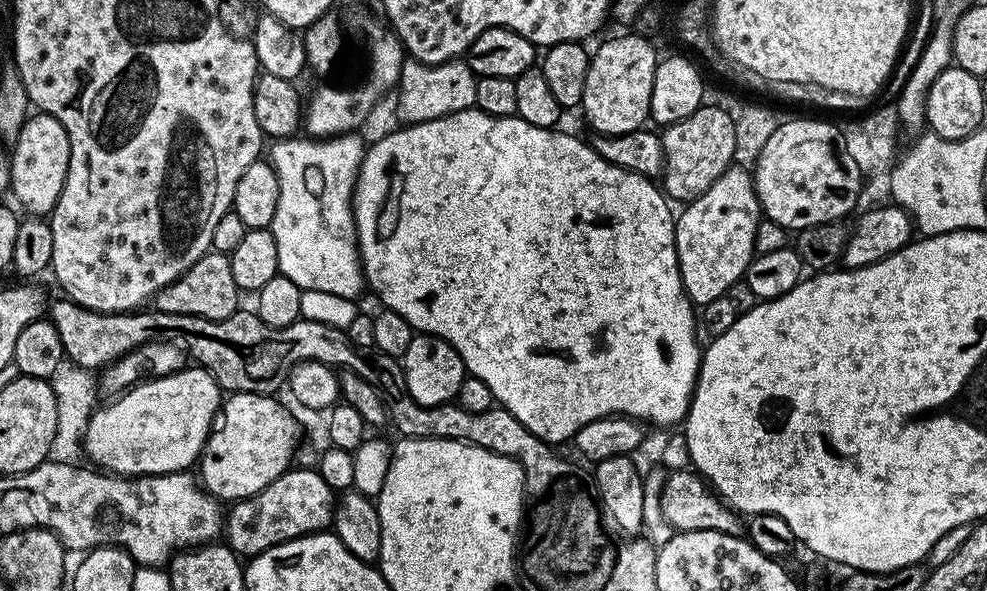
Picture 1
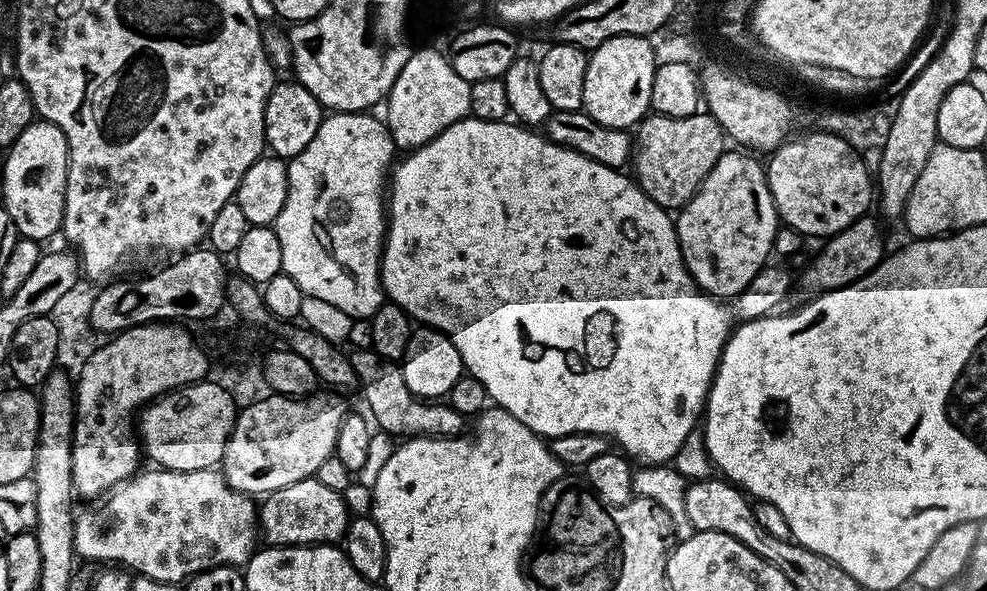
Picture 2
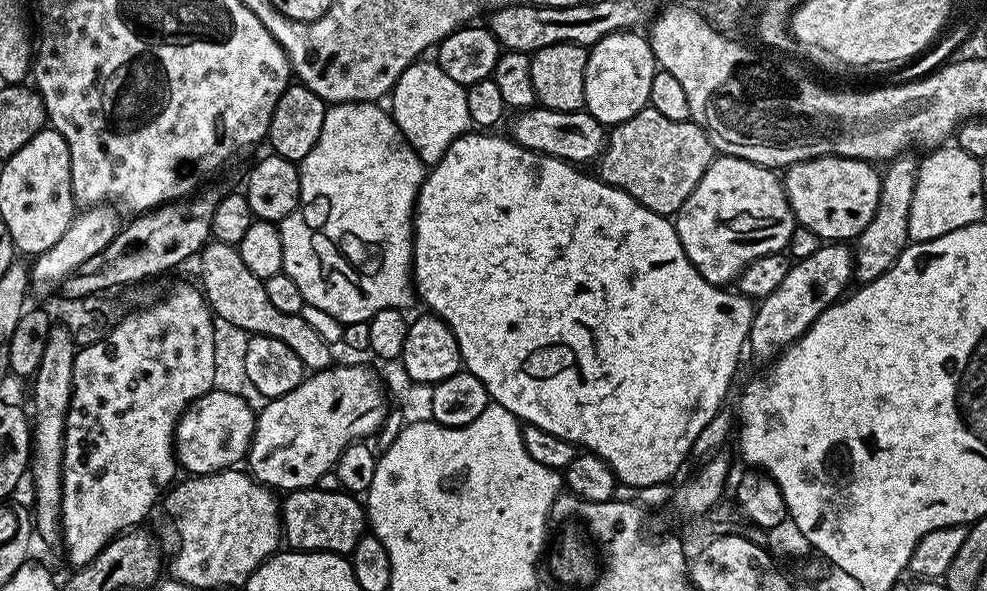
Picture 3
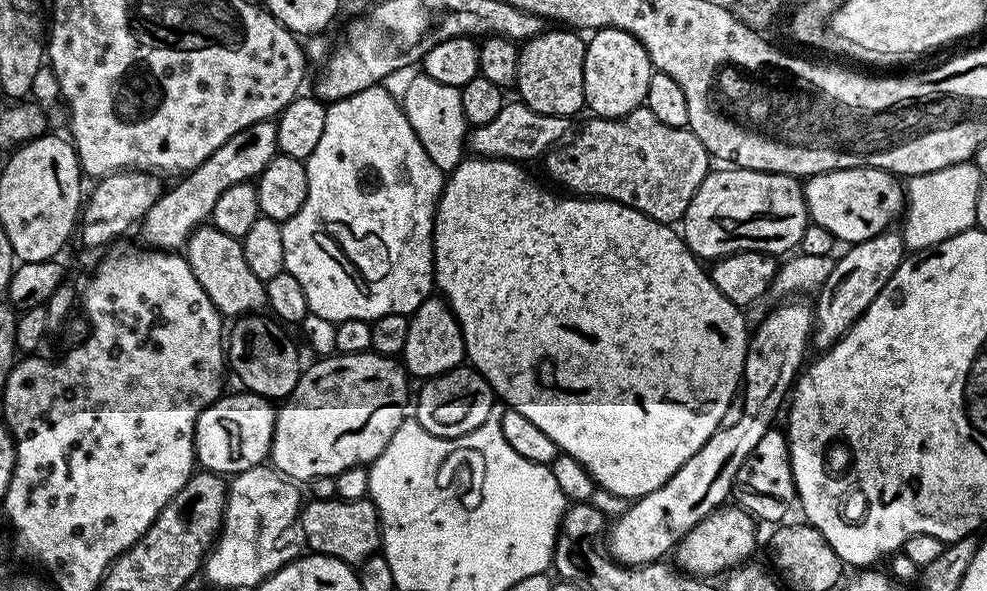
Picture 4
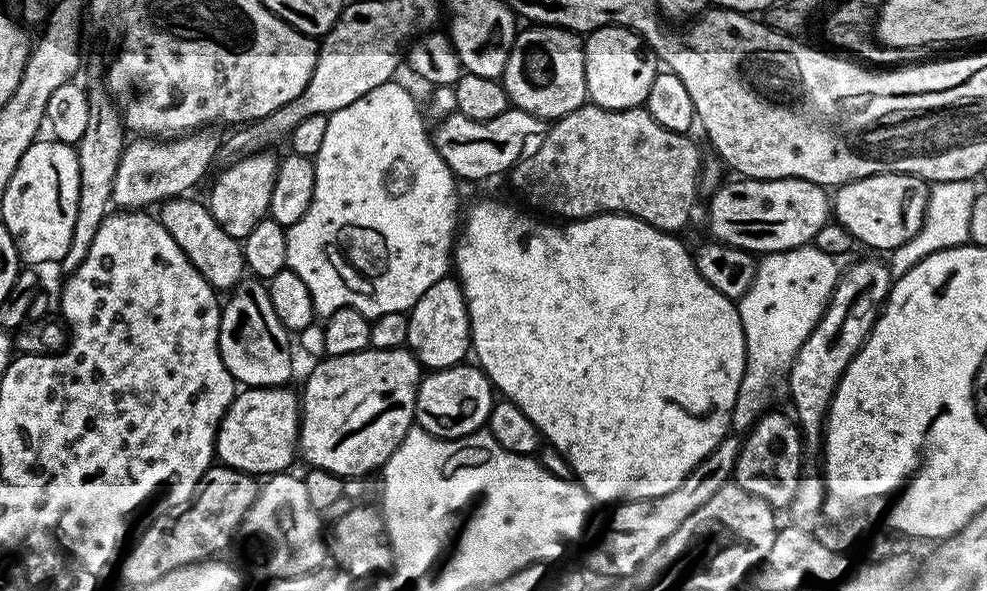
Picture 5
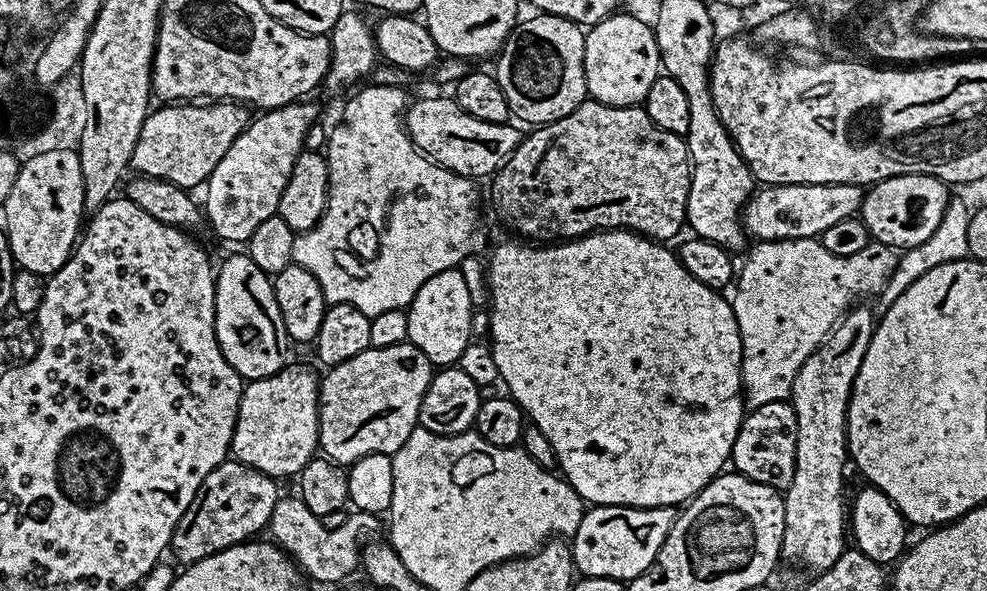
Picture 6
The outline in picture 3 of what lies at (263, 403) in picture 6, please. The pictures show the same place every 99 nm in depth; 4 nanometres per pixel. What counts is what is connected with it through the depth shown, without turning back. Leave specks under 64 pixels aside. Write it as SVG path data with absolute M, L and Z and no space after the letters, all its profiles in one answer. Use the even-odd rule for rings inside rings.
M220 391L206 393L176 421L176 459L179 467L192 476L208 476L239 465L252 444L257 418L254 408L252 412L251 406L238 393Z

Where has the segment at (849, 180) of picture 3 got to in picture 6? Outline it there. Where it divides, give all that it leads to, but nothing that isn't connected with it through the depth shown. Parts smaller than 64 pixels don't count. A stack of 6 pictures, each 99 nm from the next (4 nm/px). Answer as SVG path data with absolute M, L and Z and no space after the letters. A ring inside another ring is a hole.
M902 174L879 180L865 191L858 213L868 228L868 235L877 244L897 250L922 246L938 226L950 199L949 185L926 174Z

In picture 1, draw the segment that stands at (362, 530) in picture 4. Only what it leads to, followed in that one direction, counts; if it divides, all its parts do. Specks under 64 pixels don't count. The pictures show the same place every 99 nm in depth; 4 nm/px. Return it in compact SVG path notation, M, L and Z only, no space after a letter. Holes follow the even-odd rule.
M289 467L266 490L245 500L235 501L226 512L226 544L240 558L262 554L267 548L290 542L299 536L325 531L333 523L337 501L319 471L312 468ZM228 536L228 538L227 538Z

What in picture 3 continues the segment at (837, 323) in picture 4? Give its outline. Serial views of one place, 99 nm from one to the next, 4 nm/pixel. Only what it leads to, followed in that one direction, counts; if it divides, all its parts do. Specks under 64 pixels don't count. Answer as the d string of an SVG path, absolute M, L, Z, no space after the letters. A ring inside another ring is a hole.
M901 154L887 165L888 169L883 169L880 177L880 197L878 198L878 210L874 210L874 218L870 218L870 226L862 230L862 234L854 241L854 276L861 285L866 285L874 278L886 274L890 266L902 254L902 250L907 248L910 241L908 239L908 227L910 226L910 202L914 202L914 186L916 185L916 169L918 167L917 157L908 156L912 154Z

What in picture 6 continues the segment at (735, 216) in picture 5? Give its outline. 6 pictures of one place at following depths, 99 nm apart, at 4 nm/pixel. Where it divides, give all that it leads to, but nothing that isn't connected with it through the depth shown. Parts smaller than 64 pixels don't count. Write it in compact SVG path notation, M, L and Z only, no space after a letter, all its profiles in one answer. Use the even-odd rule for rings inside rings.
M773 184L764 186L744 205L742 223L745 233L757 241L807 240L818 238L834 222L857 215L865 189L859 184Z

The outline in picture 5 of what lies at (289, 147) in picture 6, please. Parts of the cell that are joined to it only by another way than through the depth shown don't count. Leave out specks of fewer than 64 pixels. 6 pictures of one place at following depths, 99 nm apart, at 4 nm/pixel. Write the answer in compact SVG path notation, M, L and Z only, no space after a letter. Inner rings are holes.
M268 150L255 152L253 156L242 156L238 160L231 161L225 167L228 169L213 182L212 193L206 196L208 209L214 214L218 226L222 226L222 230L226 230L226 234L230 234L236 240L243 241L244 236L250 234L250 230L254 230L254 226L258 226L258 222L268 216L270 190L274 186L278 163L277 157L275 155L272 157L270 153Z

